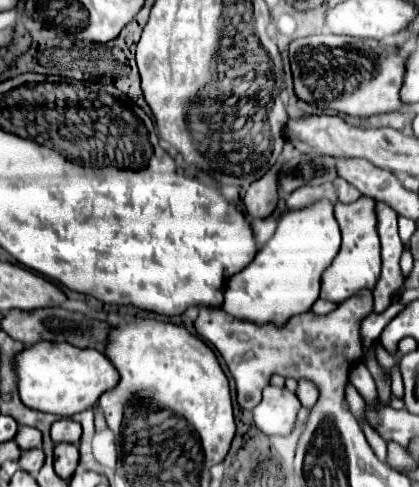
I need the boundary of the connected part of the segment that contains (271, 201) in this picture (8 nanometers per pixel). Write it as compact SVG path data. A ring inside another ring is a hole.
M277 170L267 172L263 178L255 180L245 194L245 210L253 218L265 218L275 210L279 200L279 182Z

